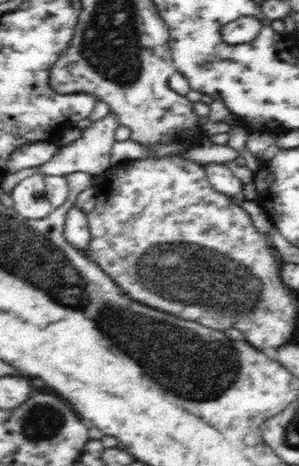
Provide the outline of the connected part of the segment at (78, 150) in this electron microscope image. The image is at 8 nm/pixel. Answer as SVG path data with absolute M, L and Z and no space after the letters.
M110 112L107 116L92 122L91 125L82 130L83 136L69 146L59 148L45 164L37 166L37 172L49 176L64 176L72 172L86 172L87 174L103 174L109 170L111 165L111 149L116 142L114 138L115 128L119 126L119 119L115 113Z

